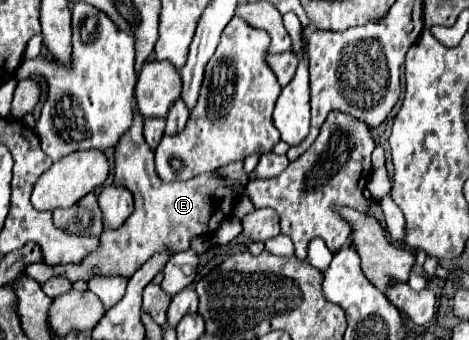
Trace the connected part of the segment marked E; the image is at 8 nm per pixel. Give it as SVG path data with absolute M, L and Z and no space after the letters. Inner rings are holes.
M135 111L135 119L131 129L121 137L115 149L115 181L123 181L125 187L135 197L135 209L129 219L117 229L103 229L99 235L99 249L89 253L85 261L77 265L61 265L49 267L44 262L30 264L23 275L33 277L38 283L45 283L49 277L63 275L71 283L91 277L111 277L121 275L129 279L143 263L147 263L155 253L179 253L189 249L193 237L211 237L219 225L231 217L233 205L239 195L235 193L235 185L247 185L249 173L243 169L243 161L229 163L219 173L205 173L189 179L189 181L165 183L157 177L153 167L153 151L145 145L141 137L143 117Z

